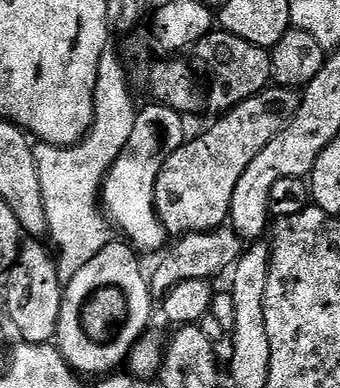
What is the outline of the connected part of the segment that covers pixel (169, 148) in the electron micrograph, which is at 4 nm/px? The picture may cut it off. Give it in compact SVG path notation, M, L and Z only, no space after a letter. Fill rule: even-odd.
M148 102L144 109L141 107L137 111L136 125L129 142L104 179L103 211L120 232L122 230L129 236L127 239L131 247L140 254L159 253L165 247L164 223L156 213L156 183L166 158L170 158L170 154L186 142L184 120L180 114L175 108L155 102Z

